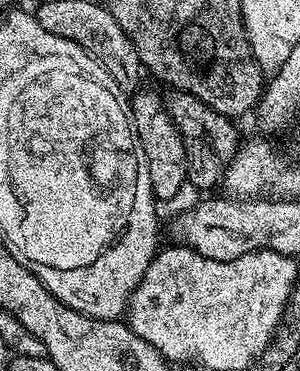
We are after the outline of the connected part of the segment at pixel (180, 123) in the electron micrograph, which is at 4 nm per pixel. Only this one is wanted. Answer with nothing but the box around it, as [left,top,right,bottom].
[170,91,242,191]

